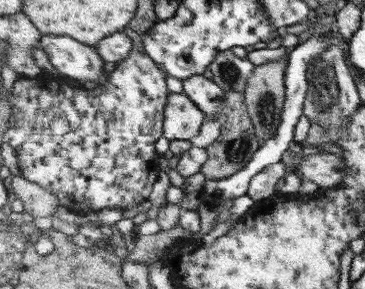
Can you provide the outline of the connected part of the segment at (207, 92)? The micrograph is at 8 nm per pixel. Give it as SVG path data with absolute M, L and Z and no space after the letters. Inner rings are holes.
M196 75L183 80L186 93L207 115L224 112L226 90L206 76Z

